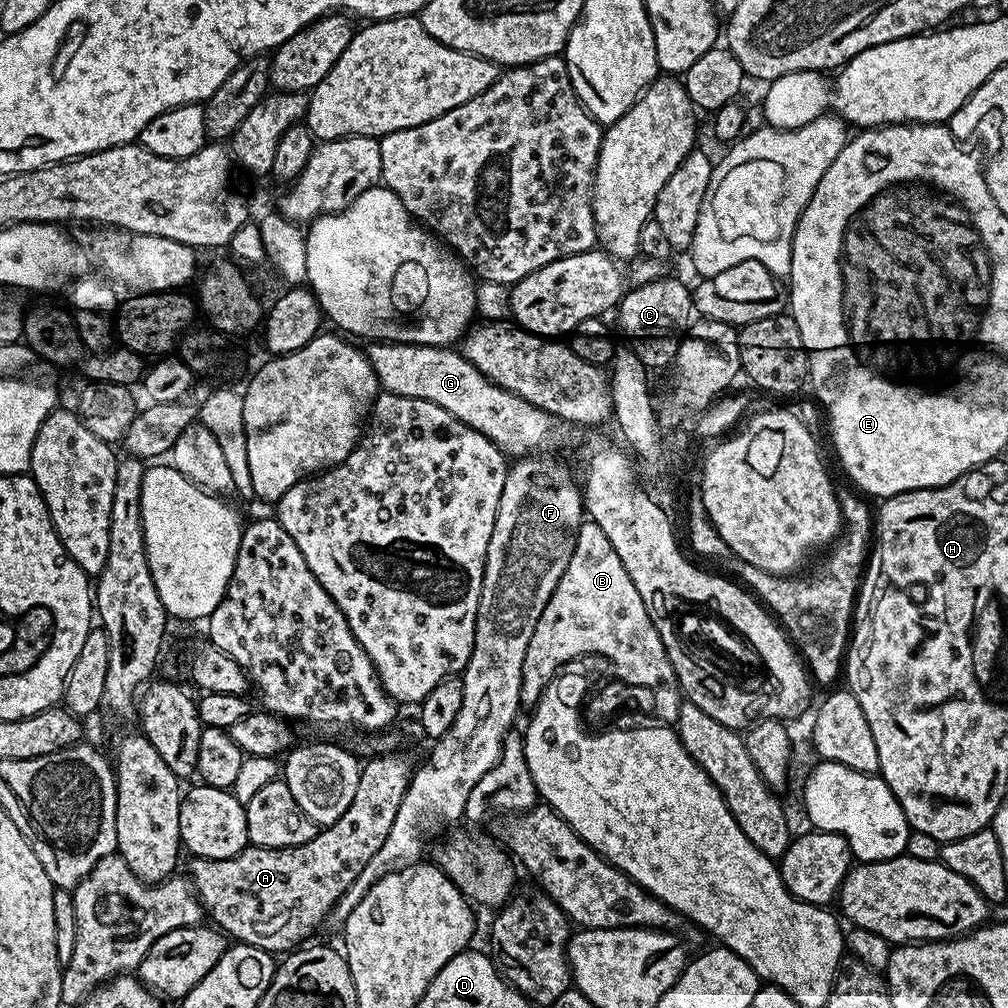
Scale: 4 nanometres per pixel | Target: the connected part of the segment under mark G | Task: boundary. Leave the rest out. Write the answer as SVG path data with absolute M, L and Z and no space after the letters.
M378 340L367 345L366 355L376 375L377 385L383 391L402 394L406 398L422 398L426 402L434 402L434 406L442 406L458 422L481 432L496 448L508 458L528 458L533 454L556 454L559 448L568 448L572 444L573 425L567 424L557 416L551 416L538 406L526 402L521 396L508 392L502 386L490 382L482 370L478 370L459 351L452 346L438 344L400 344L397 340Z

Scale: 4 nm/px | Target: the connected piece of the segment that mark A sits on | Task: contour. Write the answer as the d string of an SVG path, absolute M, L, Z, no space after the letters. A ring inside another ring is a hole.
M398 755L371 757L361 767L357 794L354 795L349 809L332 825L321 827L316 832L317 836L305 844L296 842L290 848L249 846L236 856L225 860L189 859L187 875L207 919L209 916L213 920L209 921L233 941L258 946L273 954L287 953L304 942L299 940L306 939L324 919L329 919L332 907L338 902L338 898L342 898L350 882L354 882L354 878L362 874L366 862L370 862L370 858L374 858L374 854L382 850L382 842L386 842L386 834L390 834L390 826L394 826L398 806L406 794L408 782L412 779L414 771L414 764L406 757Z

